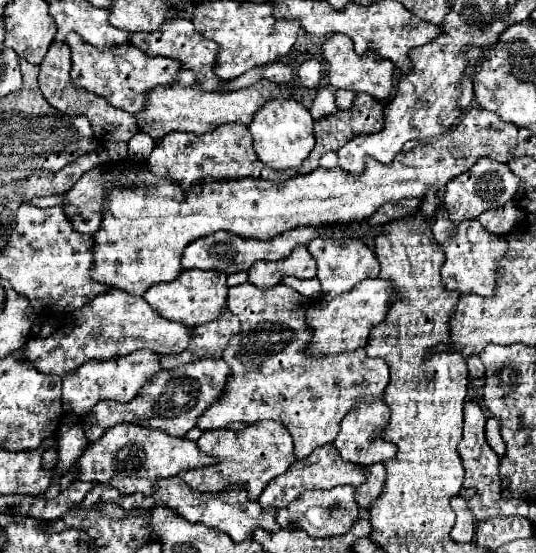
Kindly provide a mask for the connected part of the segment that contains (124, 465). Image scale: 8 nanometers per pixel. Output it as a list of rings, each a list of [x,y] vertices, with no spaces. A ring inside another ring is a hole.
[[[117,424],[117,426],[109,428],[97,442],[89,444],[87,450],[83,452],[83,456],[81,456],[81,480],[113,486],[119,490],[119,494],[141,492],[143,496],[151,496],[155,492],[157,480],[175,476],[181,470],[193,470],[193,468],[203,468],[203,466],[213,466],[213,458],[203,454],[197,448],[197,442],[193,442],[193,440],[173,438],[165,430],[153,430],[153,428],[133,426],[133,424]]]

